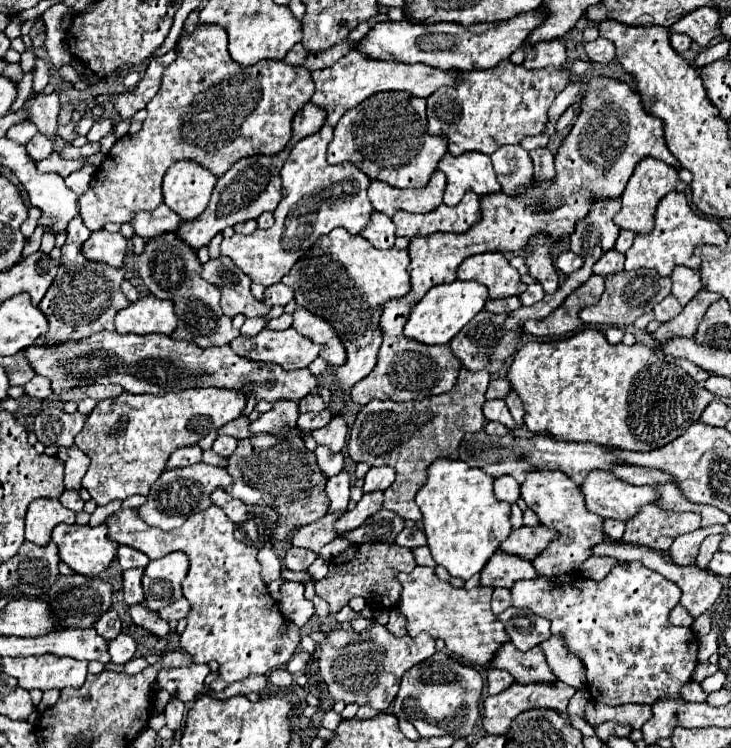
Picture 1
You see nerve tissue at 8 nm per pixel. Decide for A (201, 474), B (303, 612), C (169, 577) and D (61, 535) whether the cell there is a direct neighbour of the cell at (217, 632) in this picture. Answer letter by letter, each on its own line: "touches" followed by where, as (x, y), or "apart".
A: touches (147, 522)
B: touches (281, 612)
C: touches (187, 570)
D: touches (107, 534)

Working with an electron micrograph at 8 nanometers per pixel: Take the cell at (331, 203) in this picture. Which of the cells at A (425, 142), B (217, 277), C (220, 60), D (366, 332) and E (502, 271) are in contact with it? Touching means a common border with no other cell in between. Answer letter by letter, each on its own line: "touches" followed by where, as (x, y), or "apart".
A: touches (345, 160)
B: touches (237, 267)
C: touches (281, 184)
D: touches (315, 242)
E: apart

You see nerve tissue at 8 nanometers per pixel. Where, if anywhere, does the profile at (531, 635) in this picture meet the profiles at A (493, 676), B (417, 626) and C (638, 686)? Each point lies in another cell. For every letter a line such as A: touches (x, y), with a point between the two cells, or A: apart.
A: apart
B: touches (504, 627)
C: touches (535, 614)

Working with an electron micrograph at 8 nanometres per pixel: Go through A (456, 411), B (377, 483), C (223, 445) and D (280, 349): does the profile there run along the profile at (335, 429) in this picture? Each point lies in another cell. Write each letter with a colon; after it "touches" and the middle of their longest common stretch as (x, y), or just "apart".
A: touches (347, 437)
B: apart
C: apart
D: apart

